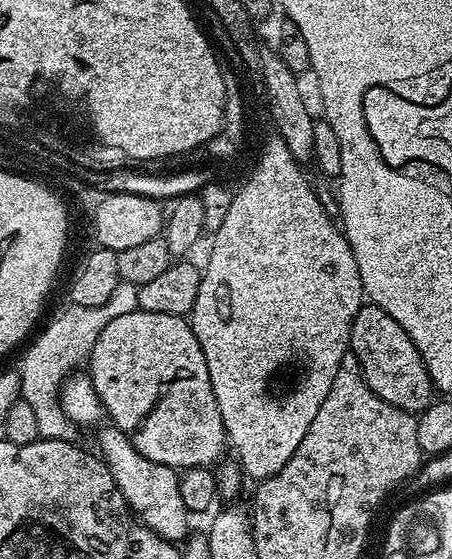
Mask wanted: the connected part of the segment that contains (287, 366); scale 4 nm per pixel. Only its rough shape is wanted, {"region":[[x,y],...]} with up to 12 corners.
{"region":[[270,137],[191,326],[253,481],[350,354],[359,265]]}

